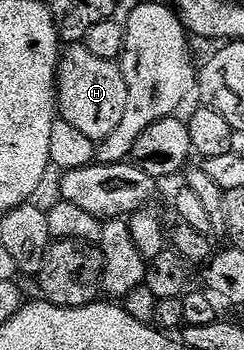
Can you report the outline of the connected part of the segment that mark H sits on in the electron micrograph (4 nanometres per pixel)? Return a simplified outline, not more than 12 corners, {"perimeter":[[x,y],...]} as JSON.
{"perimeter":[[67,46],[56,111],[101,141],[128,109],[121,66]]}

